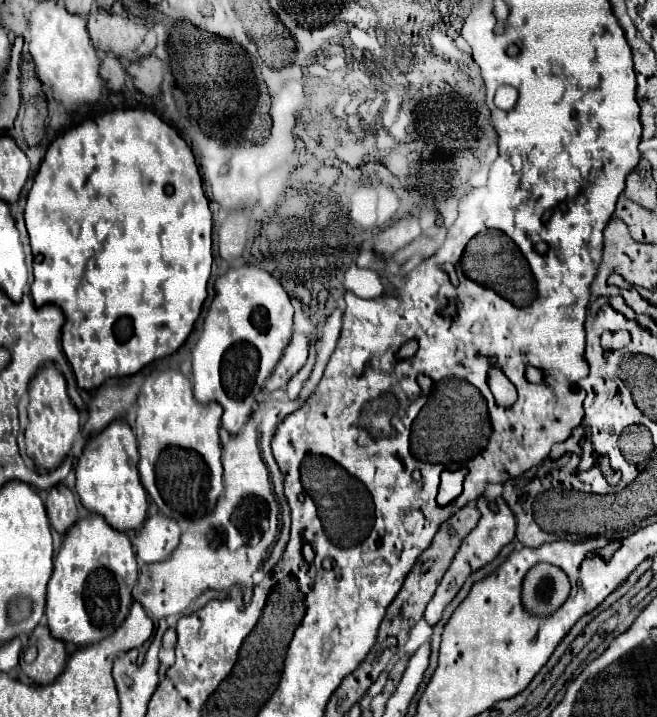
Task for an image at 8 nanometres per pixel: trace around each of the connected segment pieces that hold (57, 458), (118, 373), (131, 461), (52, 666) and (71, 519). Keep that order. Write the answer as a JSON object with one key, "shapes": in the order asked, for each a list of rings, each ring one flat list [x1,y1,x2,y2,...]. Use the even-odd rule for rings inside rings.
{"shapes":[[[45,364,33,378,29,390,29,424,25,430,27,456,33,458,39,468,55,470,67,458,79,428,79,412,67,396,65,378,59,374,55,364]],[[115,110,109,114,101,114,99,118,87,118,81,126,71,128,63,136,57,136,57,140,49,146,39,166,39,172,33,180,33,186,29,190,27,204,25,204,25,224,27,224,31,250,33,250,35,280,31,284,31,296,35,306,55,304,63,310,65,326,63,326,61,344,67,360,73,366,79,388,95,390,107,378,123,378,123,376,137,374,149,362,175,354,179,346,187,340,201,312,201,306,207,298,207,280,213,264,211,210,189,144,177,134,175,128,165,124,157,114,149,110],[167,186,173,186,173,194,165,192]],[[115,420,103,432,99,432,97,436,93,436,89,440,89,444,85,446,85,450,83,450,83,454,81,454,79,462,77,462,75,476,77,476,75,490,79,494,81,504,89,512,103,516,107,520,107,524,111,528,119,530,119,532,141,528,141,524,143,524,143,520,147,516,147,492,143,490,143,484,139,480,139,474,137,474,137,440,135,440,133,430,125,424,125,420]],[[37,626,29,636,29,646,37,646,39,654,31,664,21,662,23,674,39,686,51,684,65,670,67,662,65,644,61,640,55,640,49,634,47,626]],[[59,484,49,490,49,496,45,500,45,510,49,516,51,528,57,530,61,536,77,522,75,496,65,484]]]}

